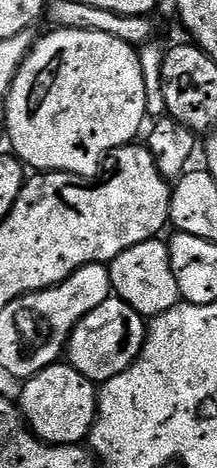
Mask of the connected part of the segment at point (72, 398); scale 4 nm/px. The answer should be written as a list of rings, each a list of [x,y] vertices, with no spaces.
[[[68,362],[52,363],[47,369],[35,373],[30,379],[24,380],[19,398],[22,416],[29,428],[42,443],[52,443],[54,447],[76,447],[84,444],[92,436],[93,422],[99,414],[99,391],[93,382],[83,373],[69,366]]]

